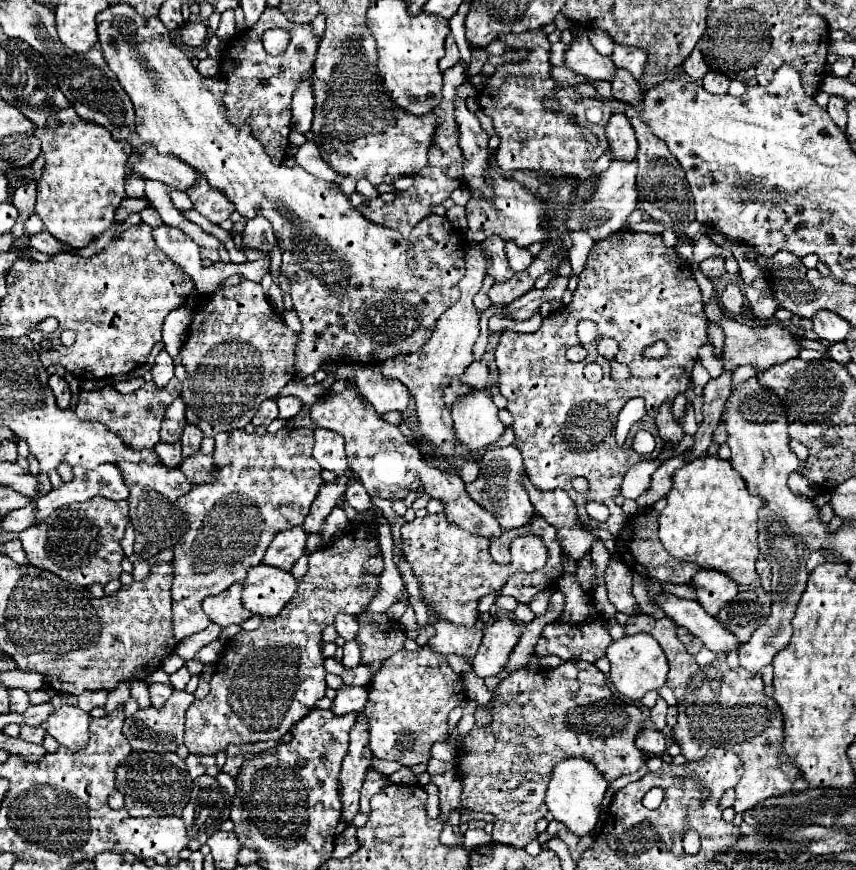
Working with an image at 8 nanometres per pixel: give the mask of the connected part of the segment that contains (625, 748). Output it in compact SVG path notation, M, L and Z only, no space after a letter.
M566 660L558 668L522 668L510 674L496 688L494 722L488 728L472 728L470 736L464 738L464 744L458 748L456 770L464 786L462 808L494 814L494 842L524 848L538 836L536 822L548 812L544 806L544 794L554 766L566 758L584 758L596 764L608 784L612 784L616 778L636 772L646 762L646 754L636 748L636 736L644 730L644 722L646 716L642 706L616 700L606 676L594 664L582 660Z

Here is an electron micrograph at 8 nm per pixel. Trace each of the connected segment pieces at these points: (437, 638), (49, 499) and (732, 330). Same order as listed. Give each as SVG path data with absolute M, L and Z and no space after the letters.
M438 622L436 624L436 634L430 638L430 644L440 654L462 654L472 664L482 638L483 631L474 627L456 627L452 626L452 624Z
M102 464L94 470L74 468L74 480L50 490L46 496L36 500L36 522L46 520L52 510L72 502L86 502L94 496L104 496L110 500L126 500L128 488L124 476L116 464Z
M714 288L714 296L704 306L704 311L709 321L715 321L724 330L726 338L724 338L724 348L722 348L722 356L720 356L720 362L722 362L724 370L736 370L738 366L750 364L750 366L756 368L756 372L764 372L764 368L772 368L772 364L776 364L776 362L786 362L786 360L798 356L800 346L796 342L796 334L792 334L788 328L782 328L782 326L776 326L776 324L750 328L746 324L730 320L730 318L726 318L718 306L720 304L718 297L718 292Z

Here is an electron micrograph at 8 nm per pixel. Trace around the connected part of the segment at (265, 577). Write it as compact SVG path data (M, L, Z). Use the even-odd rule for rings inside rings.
M258 564L248 570L242 602L252 614L276 616L292 600L294 592L296 578L292 576L292 572Z

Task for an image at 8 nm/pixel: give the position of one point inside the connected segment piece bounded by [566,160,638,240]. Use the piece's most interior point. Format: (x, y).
(615, 199)

